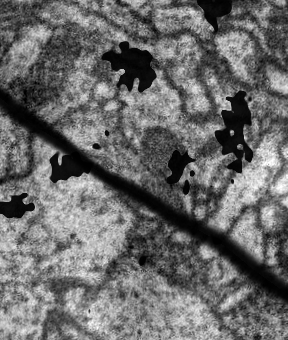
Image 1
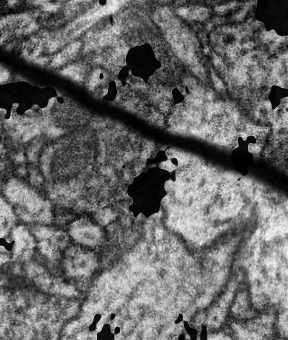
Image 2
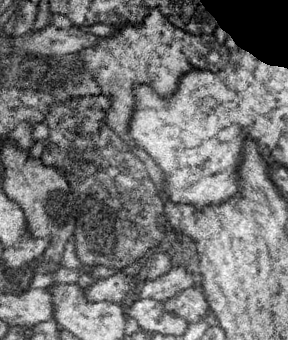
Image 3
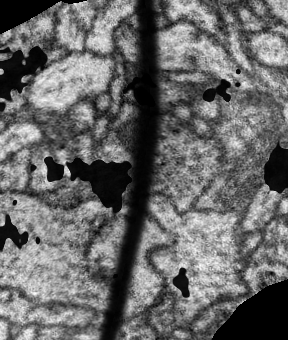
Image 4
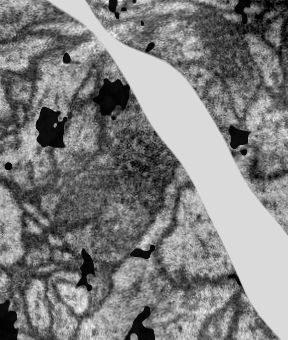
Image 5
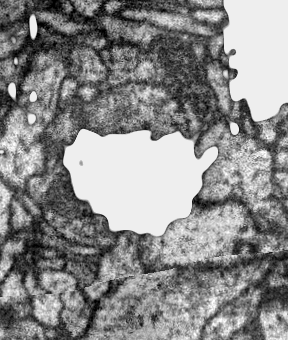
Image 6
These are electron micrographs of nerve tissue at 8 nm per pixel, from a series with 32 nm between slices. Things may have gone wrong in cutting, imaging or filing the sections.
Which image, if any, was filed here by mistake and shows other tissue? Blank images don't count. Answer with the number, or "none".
none

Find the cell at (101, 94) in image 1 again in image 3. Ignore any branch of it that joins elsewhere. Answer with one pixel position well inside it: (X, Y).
(23, 136)

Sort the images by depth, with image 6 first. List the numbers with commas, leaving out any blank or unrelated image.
6, 5, 4, 3, 2, 1

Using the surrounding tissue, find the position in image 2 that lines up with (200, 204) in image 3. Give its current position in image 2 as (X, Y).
(171, 221)

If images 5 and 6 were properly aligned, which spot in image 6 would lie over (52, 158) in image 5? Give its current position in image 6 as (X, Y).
(38, 145)

